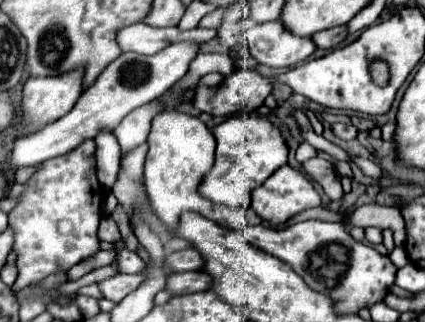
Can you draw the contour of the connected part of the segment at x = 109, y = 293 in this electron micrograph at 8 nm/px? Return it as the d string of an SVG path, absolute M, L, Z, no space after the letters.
M116 275L112 279L98 283L98 287L106 299L120 303L128 293L138 289L142 281L144 281L144 275Z

